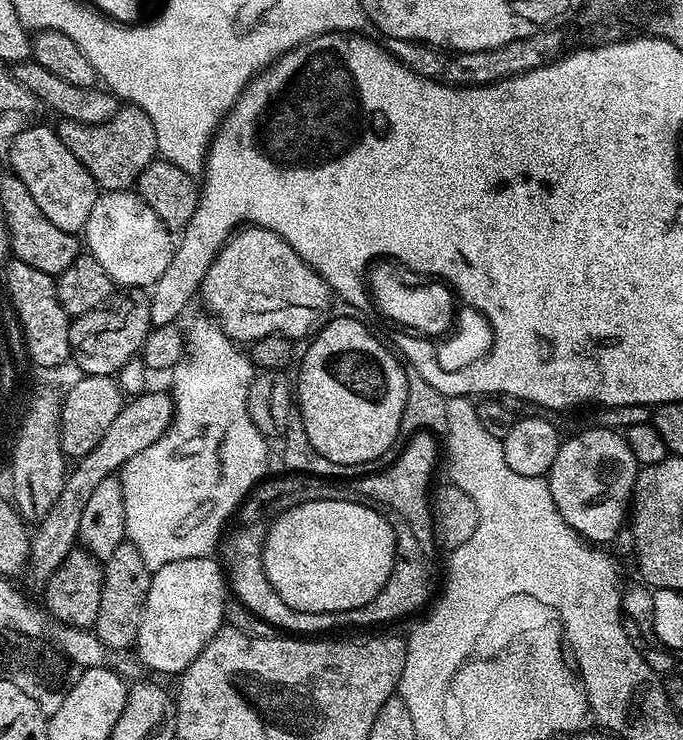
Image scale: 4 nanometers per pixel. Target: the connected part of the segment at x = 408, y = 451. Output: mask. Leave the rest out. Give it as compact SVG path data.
M429 431L409 435L406 440L408 445L400 453L395 453L396 461L389 468L370 473L364 481L361 479L355 485L357 497L387 510L397 521L400 519L399 523L412 531L424 550L428 550L436 540L436 529L432 527L432 490L437 479L436 463L442 460L442 444L436 440L439 439Z

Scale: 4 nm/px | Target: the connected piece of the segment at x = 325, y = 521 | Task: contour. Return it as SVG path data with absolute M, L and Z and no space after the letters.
M356 498L308 499L275 517L267 529L264 573L270 586L286 607L299 612L330 614L366 606L386 586L396 565L393 521L379 507Z

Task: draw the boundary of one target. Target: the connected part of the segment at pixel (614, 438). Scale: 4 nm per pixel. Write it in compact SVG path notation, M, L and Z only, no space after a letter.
M590 426L561 443L546 479L564 521L585 541L604 546L619 534L623 524L625 527L637 471L634 454L630 454L628 441L619 431Z

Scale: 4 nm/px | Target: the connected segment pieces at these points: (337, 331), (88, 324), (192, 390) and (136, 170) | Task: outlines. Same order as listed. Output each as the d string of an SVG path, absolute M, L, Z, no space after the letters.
M352 316L329 319L311 337L312 345L305 350L304 361L300 364L300 377L295 377L294 380L300 417L304 419L304 429L310 446L314 446L314 450L318 450L322 458L330 458L330 462L341 466L368 464L371 460L386 455L388 451L393 451L392 443L402 436L400 427L407 398L405 365L398 359L397 353L390 350L389 345L363 319Z
M124 290L108 303L75 317L70 323L71 359L86 376L115 377L143 349L144 340L154 325L150 318L150 300L143 291Z
M207 319L193 322L192 336L196 340L208 340L212 347L212 368L208 364L189 362L176 365L176 418L172 427L154 446L146 446L142 454L130 458L119 473L120 483L124 485L124 530L151 570L186 558L212 556L236 507L247 501L252 489L269 475L269 441L254 426L248 413L248 383L254 375L251 355L245 349L243 352L240 349L243 347L231 340L215 319Z
M122 106L114 114L112 120L107 120L102 124L79 124L73 120L61 119L60 125L55 125L55 131L60 136L60 140L74 154L78 162L86 168L93 176L98 189L106 192L126 192L135 185L136 179L150 166L150 162L157 159L158 149L156 147L156 135L154 126L150 122L148 115L141 108Z

